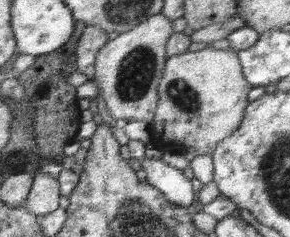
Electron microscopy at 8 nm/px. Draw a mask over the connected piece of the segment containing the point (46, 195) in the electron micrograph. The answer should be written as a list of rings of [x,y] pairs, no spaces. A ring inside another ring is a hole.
[[[40,171],[34,176],[32,187],[24,206],[33,214],[44,217],[57,210],[59,204],[59,181]]]

